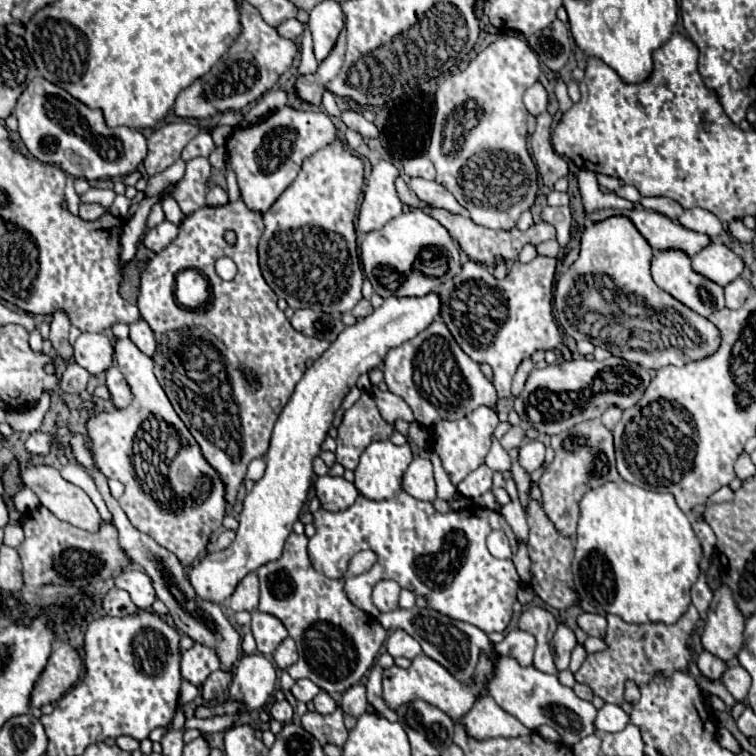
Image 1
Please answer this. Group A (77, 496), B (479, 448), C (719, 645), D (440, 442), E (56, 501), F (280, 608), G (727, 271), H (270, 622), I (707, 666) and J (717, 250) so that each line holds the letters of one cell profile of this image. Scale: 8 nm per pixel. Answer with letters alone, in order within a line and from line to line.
A E
B D
C
F
G J
H
I

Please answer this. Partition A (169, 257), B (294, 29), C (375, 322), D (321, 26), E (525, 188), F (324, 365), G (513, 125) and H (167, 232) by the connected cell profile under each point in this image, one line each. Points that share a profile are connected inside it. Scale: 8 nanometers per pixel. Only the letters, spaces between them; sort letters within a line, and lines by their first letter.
A
B
C F
D
E G
H

